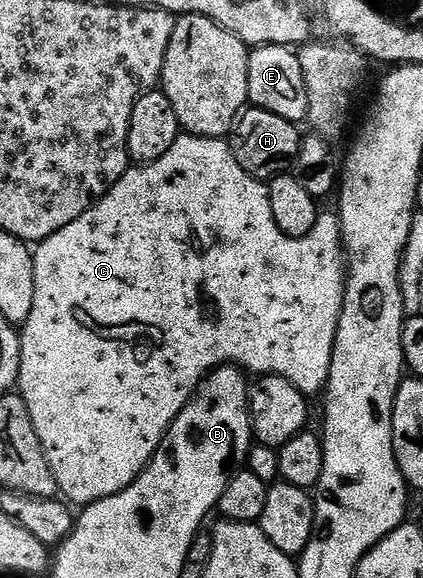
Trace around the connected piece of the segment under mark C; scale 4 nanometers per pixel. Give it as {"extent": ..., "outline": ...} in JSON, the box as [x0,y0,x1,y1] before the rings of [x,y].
{"extent":[17,135,345,507],"outline":[[[181,135],[173,147],[161,155],[161,159],[152,165],[128,168],[127,174],[100,201],[95,202],[85,216],[34,246],[33,311],[29,311],[29,319],[21,326],[17,392],[25,407],[29,407],[29,419],[33,419],[37,439],[41,439],[41,447],[57,479],[59,493],[72,506],[86,507],[109,495],[117,495],[132,485],[151,462],[173,419],[177,419],[179,412],[195,396],[204,377],[221,365],[233,365],[248,374],[289,379],[297,391],[308,395],[322,394],[326,390],[345,288],[343,234],[337,231],[334,216],[323,215],[308,237],[287,237],[273,219],[267,190],[264,182],[251,177],[241,163],[237,163],[234,148],[226,140]]]}

